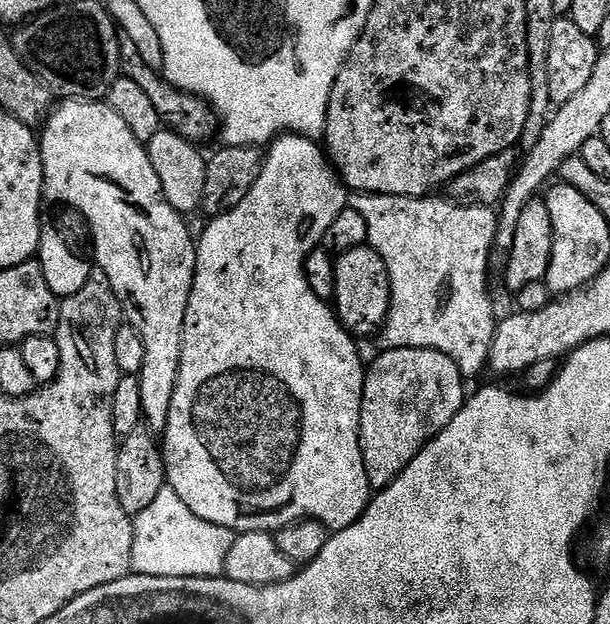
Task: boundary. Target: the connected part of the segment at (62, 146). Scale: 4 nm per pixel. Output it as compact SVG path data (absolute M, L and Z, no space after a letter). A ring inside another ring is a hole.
M119 77L112 85L108 102L68 99L59 104L49 112L45 120L46 128L44 123L40 131L39 147L44 169L42 194L47 200L55 199L58 203L75 207L90 222L97 270L108 277L122 306L125 322L131 323L144 341L144 369L138 374L142 418L150 431L162 433L166 430L172 393L178 384L184 317L188 313L198 252L195 236L190 236L182 220L185 218L172 209L172 205L168 205L160 177L156 177L156 169L152 169L152 161L144 146L152 141L152 137L156 137L158 131L163 130L164 124L140 85L125 77Z

